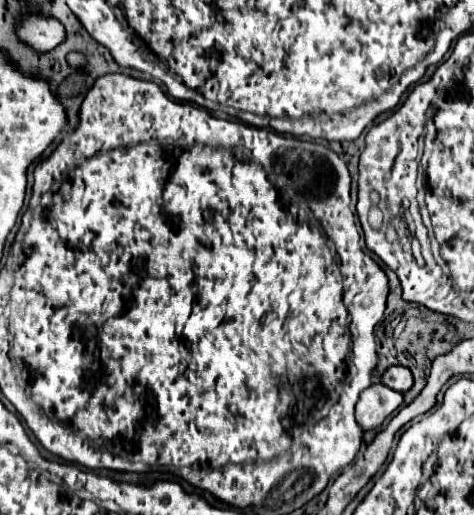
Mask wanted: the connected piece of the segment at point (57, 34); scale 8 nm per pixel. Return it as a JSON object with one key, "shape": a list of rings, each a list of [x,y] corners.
{"shape":[[[27,16],[17,32],[23,42],[31,44],[39,52],[53,50],[59,42],[63,42],[63,26],[55,18]]]}

